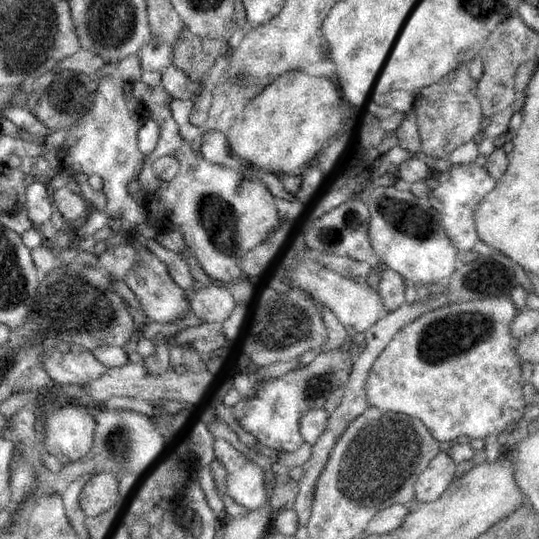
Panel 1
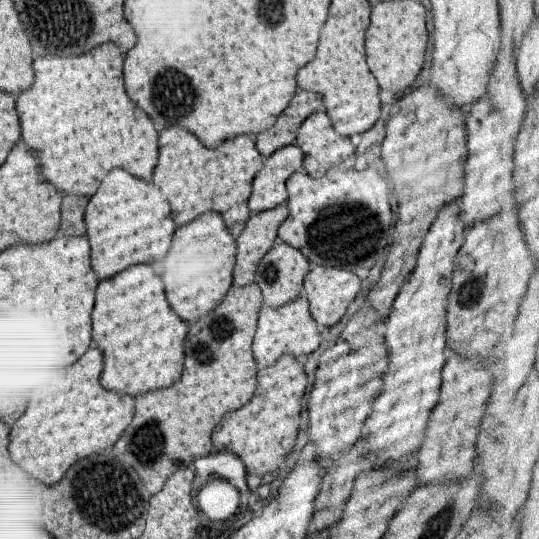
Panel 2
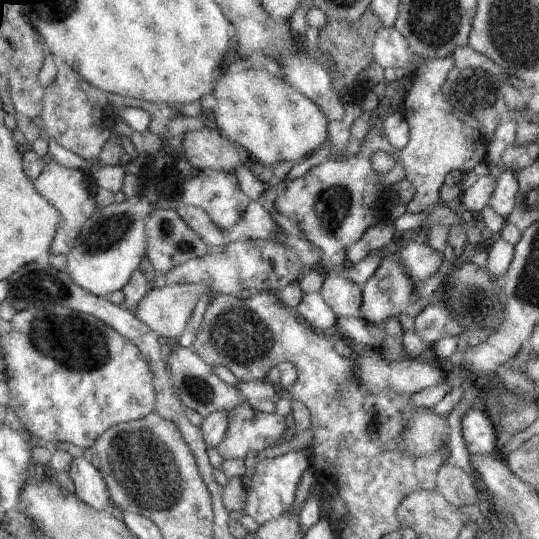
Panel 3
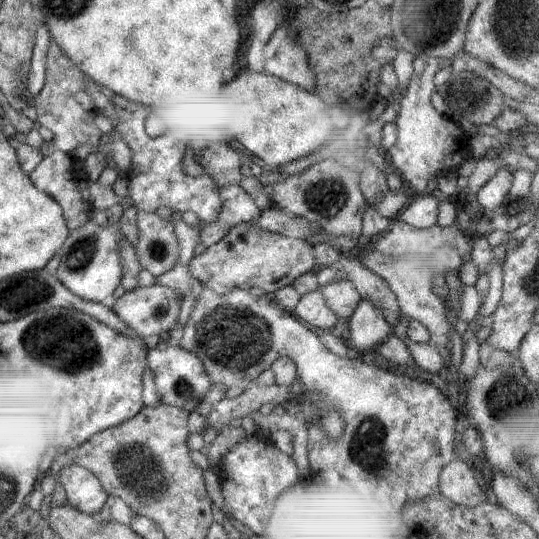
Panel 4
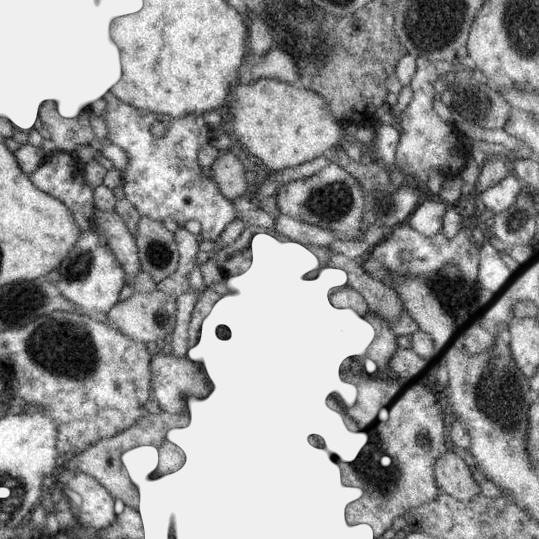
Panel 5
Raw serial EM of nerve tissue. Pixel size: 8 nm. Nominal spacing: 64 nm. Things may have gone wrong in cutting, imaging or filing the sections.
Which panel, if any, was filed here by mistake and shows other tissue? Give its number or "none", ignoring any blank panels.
2

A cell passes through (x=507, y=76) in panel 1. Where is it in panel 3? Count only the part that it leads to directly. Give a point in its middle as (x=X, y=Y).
(x=15, y=50)

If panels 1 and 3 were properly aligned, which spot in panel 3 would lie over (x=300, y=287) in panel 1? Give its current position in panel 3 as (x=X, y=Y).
(x=223, y=296)

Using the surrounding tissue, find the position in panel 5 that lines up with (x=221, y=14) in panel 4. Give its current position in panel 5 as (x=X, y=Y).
(x=224, y=17)

